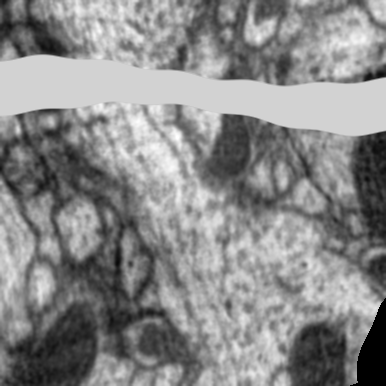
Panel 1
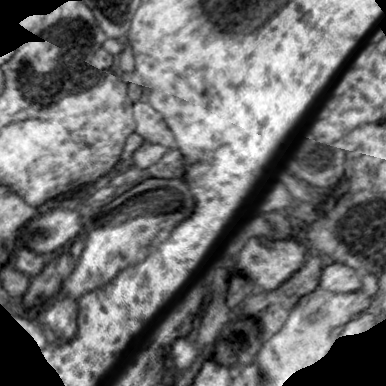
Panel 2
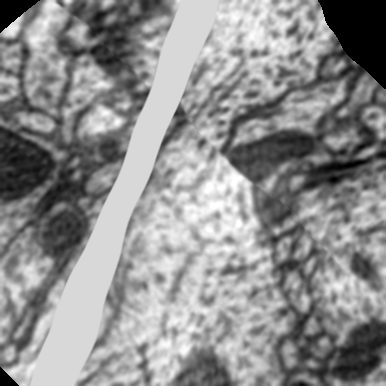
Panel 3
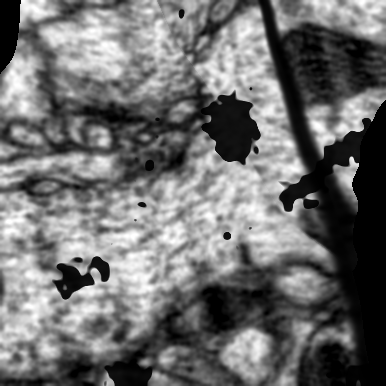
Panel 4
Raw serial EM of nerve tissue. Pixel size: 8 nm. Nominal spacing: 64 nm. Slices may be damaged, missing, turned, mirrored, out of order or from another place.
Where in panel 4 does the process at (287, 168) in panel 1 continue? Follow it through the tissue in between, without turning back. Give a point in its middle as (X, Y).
(179, 112)

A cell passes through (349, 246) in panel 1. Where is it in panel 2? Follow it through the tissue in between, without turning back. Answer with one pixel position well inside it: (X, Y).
(115, 46)

